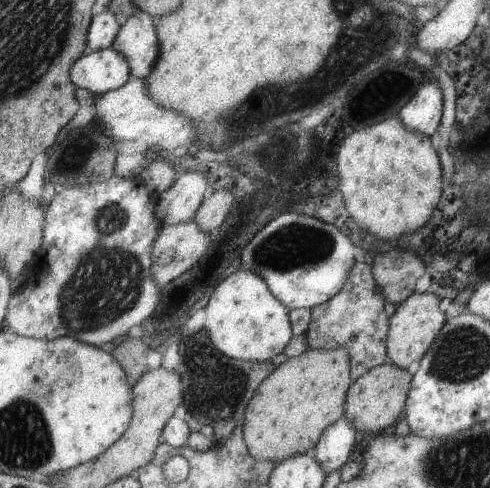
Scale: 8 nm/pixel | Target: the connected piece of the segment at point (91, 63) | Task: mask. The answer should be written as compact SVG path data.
M112 46L84 54L70 69L71 80L79 88L99 95L120 89L131 75L130 62Z

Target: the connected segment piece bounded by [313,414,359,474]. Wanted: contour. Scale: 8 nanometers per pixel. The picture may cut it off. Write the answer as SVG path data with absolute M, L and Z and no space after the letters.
M345 414L339 422L327 427L327 434L323 433L313 452L325 467L325 472L335 472L351 458L351 450L355 446L355 436L358 436L356 426Z

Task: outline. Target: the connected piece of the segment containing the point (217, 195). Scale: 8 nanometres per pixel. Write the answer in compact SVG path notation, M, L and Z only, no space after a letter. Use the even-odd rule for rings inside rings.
M225 189L210 192L193 220L198 222L204 231L211 233L211 230L219 228L225 222L225 218L232 211L233 204L235 204L233 192Z

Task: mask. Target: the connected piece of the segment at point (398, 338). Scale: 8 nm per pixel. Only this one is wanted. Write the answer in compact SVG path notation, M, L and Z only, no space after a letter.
M432 293L412 294L402 305L397 306L390 318L390 333L388 334L389 362L402 369L415 369L415 366L426 356L430 346L438 340L439 333L446 325L445 313L441 312L439 304L441 297Z

